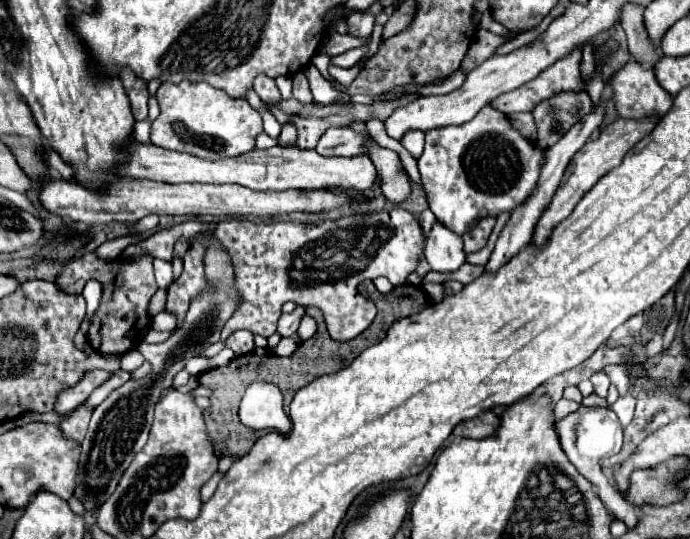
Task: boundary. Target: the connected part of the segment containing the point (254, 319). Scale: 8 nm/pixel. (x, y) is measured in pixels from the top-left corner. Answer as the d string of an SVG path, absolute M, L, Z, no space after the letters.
M402 208L382 210L368 216L348 216L324 224L294 224L294 222L248 222L248 220L226 220L216 222L212 234L222 244L222 250L228 252L234 268L234 288L240 292L240 302L236 312L222 328L222 340L226 340L234 330L250 330L268 338L276 332L282 304L294 300L302 306L318 306L326 314L326 326L334 340L346 342L364 332L376 317L377 308L373 301L358 291L358 284L364 280L374 280L386 276L394 286L406 282L408 274L416 270L418 254L424 248L422 228L418 226L416 216Z

